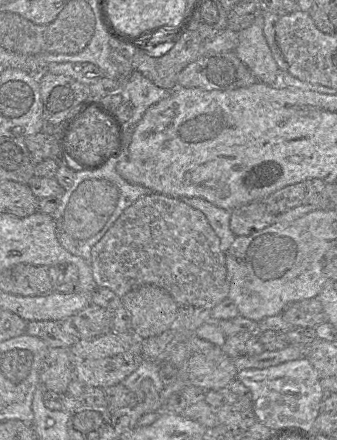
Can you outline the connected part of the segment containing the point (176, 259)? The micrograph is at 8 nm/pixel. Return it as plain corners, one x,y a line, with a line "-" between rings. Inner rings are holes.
151,193
149,195
142,196
124,210
113,226
93,246
90,265
97,288
110,289
121,298
134,288
143,285
152,285
166,290
179,305
192,305
195,307
211,309
226,297
228,297
229,293
226,254
221,251
220,239
212,229
206,216
200,210
191,207
179,198
173,198
159,193

